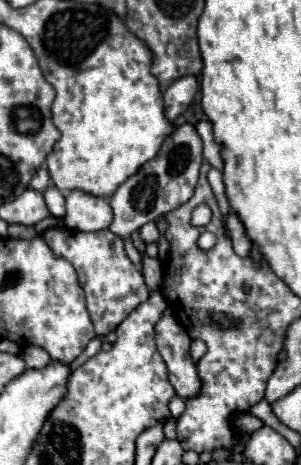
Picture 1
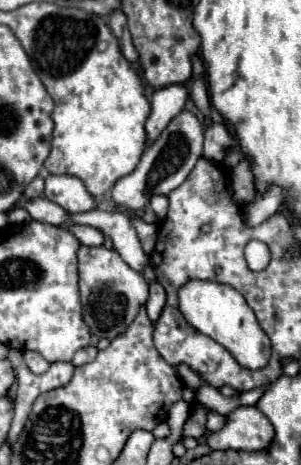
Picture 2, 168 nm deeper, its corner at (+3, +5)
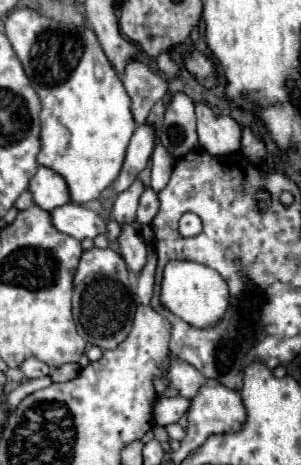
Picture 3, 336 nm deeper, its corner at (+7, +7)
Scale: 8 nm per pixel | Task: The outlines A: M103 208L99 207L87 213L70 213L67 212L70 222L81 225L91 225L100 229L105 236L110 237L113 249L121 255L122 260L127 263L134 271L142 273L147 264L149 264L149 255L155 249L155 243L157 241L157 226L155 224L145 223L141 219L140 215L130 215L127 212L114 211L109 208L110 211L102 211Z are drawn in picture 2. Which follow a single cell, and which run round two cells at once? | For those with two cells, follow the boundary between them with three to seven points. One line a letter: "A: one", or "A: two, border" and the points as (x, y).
A: two, border (132, 216), (130, 219), (141, 247), (148, 255)

